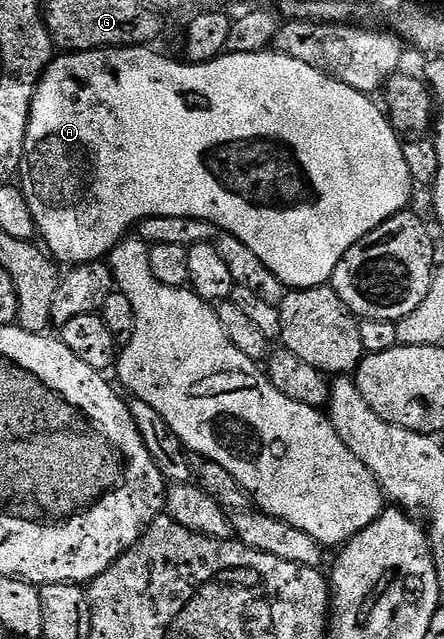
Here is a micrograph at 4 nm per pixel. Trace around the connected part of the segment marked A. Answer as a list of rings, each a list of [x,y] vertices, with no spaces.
[[[137,45],[135,47],[101,49],[99,51],[64,53],[59,57],[53,58],[52,62],[49,63],[46,70],[44,70],[44,76],[41,77],[40,83],[36,86],[36,92],[34,93],[32,104],[30,105],[26,141],[24,142],[24,159],[20,162],[18,172],[18,186],[20,190],[24,192],[26,205],[29,206],[29,215],[33,218],[33,224],[36,226],[35,234],[39,236],[40,239],[41,237],[44,238],[45,244],[43,243],[43,246],[46,248],[47,254],[51,256],[57,264],[75,265],[103,260],[105,256],[111,252],[112,248],[131,232],[128,230],[130,230],[132,226],[133,230],[137,225],[143,223],[145,219],[190,217],[191,219],[201,219],[207,223],[213,223],[221,232],[238,237],[238,241],[245,243],[245,245],[260,258],[262,265],[266,265],[266,269],[270,269],[270,273],[274,273],[274,277],[280,279],[285,288],[303,289],[306,287],[323,287],[331,280],[334,269],[338,265],[338,261],[342,261],[342,257],[346,253],[346,249],[350,249],[350,245],[354,245],[359,239],[366,237],[366,233],[370,233],[378,225],[382,225],[391,215],[399,215],[401,211],[409,206],[408,198],[412,195],[414,182],[404,161],[402,143],[396,140],[396,138],[398,138],[397,132],[394,130],[392,124],[388,122],[385,112],[381,110],[381,108],[379,111],[379,109],[371,103],[372,99],[369,98],[367,94],[347,87],[346,84],[342,84],[338,80],[324,75],[318,69],[303,64],[302,61],[295,60],[294,57],[277,54],[276,51],[272,49],[255,51],[254,53],[223,53],[215,59],[210,60],[208,63],[191,63],[187,61],[175,63],[174,60],[167,59],[166,56],[159,55],[156,51],[148,50],[152,49],[144,45]]]

